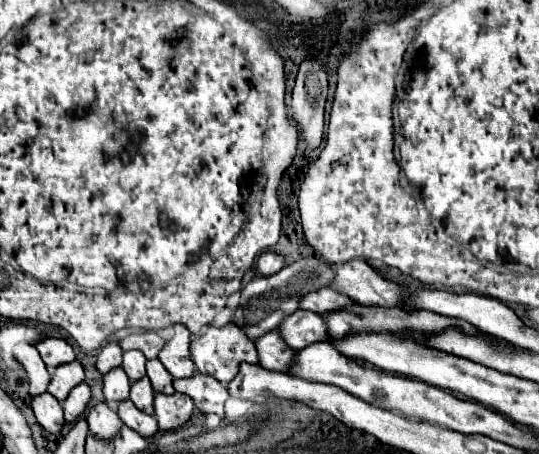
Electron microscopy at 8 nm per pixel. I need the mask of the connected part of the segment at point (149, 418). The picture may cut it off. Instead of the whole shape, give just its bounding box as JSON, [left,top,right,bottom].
[117,399,157,437]

